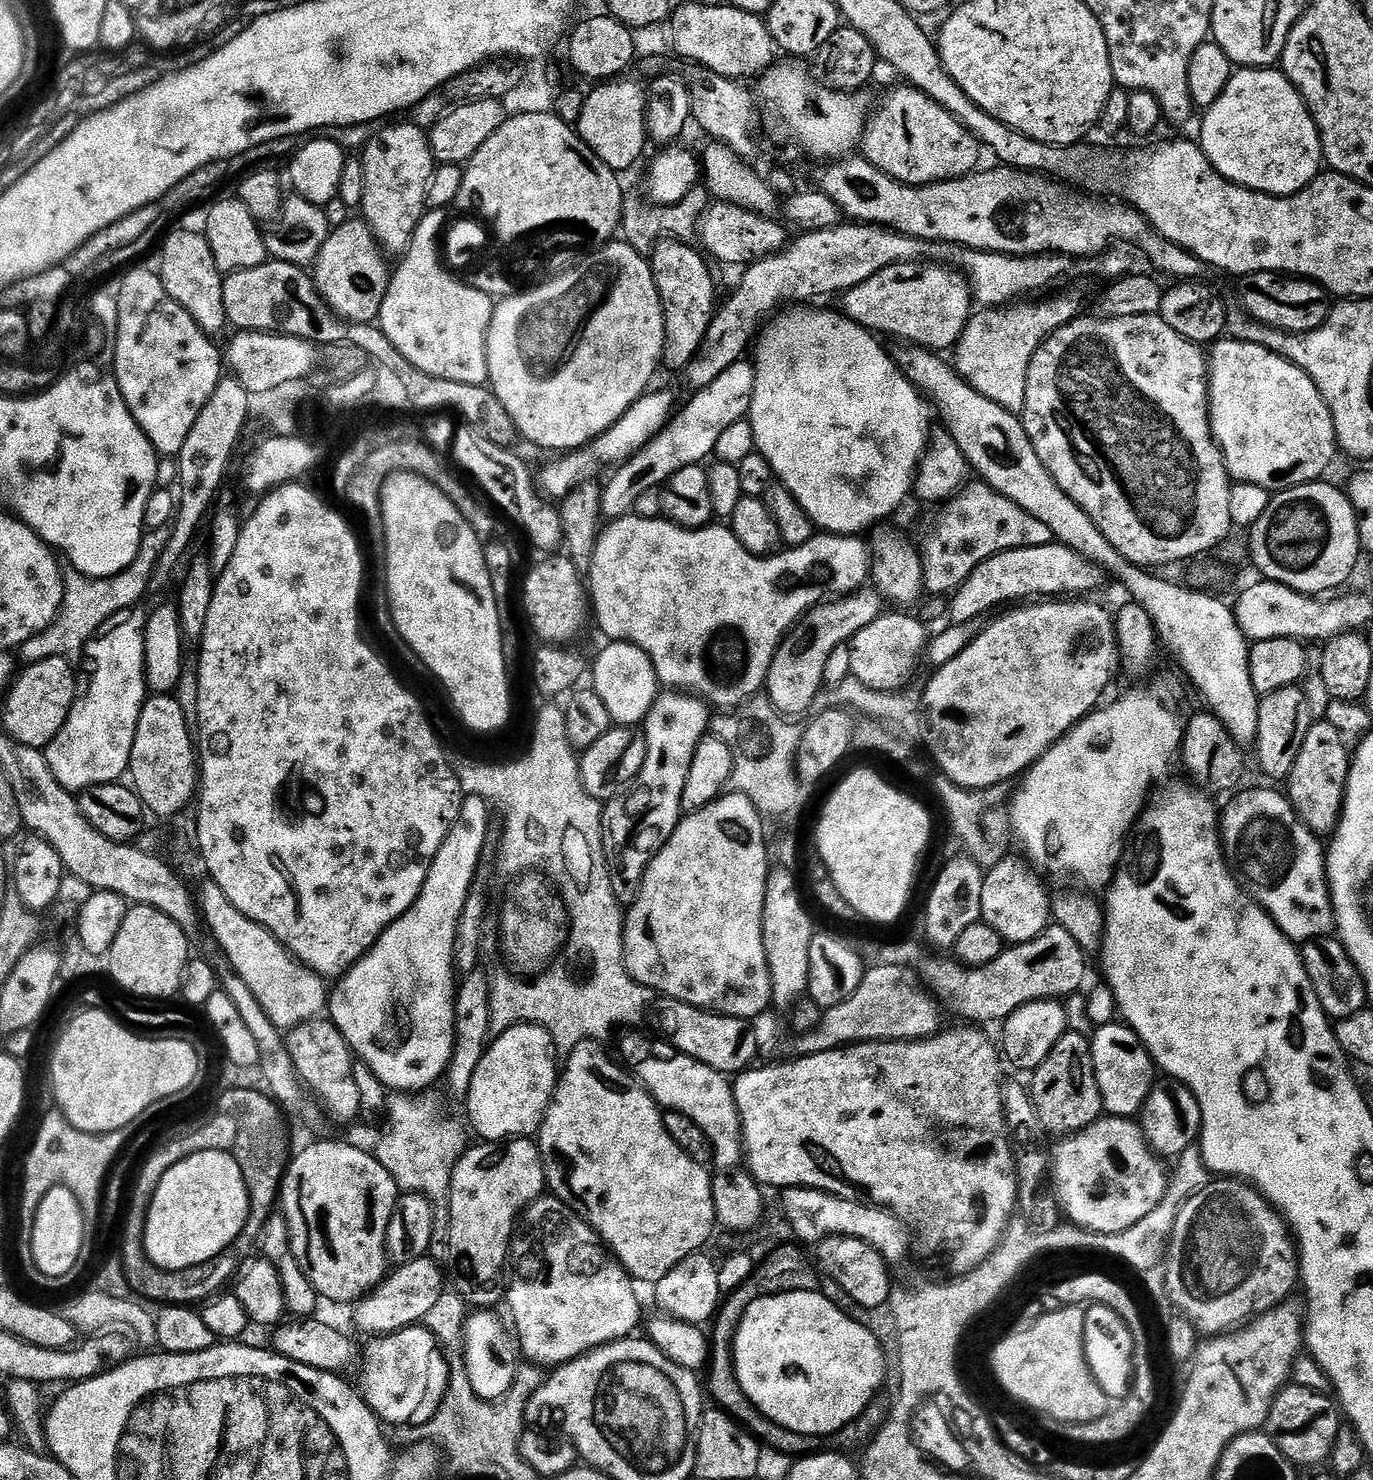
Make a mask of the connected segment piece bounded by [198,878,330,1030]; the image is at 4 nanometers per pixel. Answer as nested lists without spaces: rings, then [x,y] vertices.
[[[205,879],[200,890],[198,906],[200,904],[204,910],[208,928],[228,959],[227,967],[235,973],[239,983],[253,994],[273,1024],[280,1030],[293,1030],[323,1017],[330,1004],[329,989],[324,989],[325,977],[301,964],[282,946],[282,942],[278,942],[278,938],[274,938],[274,934],[270,934],[270,930],[246,918],[246,914],[242,914],[242,910],[238,910],[226,894],[222,894],[222,886],[218,886],[218,882]]]

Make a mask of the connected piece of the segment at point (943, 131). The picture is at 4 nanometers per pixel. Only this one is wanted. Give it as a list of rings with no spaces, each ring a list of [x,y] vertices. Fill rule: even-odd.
[[[899,86],[867,117],[862,137],[862,155],[878,170],[899,180],[901,184],[939,184],[942,180],[955,180],[957,176],[967,176],[977,171],[982,155],[980,143],[938,102],[926,98],[916,88]]]

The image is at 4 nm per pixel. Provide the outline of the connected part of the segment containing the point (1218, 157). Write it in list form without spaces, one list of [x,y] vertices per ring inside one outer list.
[[[1275,67],[1240,68],[1239,70],[1233,71],[1226,90],[1222,90],[1218,102],[1214,102],[1214,106],[1207,108],[1203,116],[1204,121],[1200,124],[1200,137],[1198,137],[1199,146],[1206,154],[1208,161],[1216,167],[1218,174],[1222,174],[1230,183],[1236,184],[1238,187],[1249,188],[1252,192],[1265,192],[1267,196],[1292,196],[1295,192],[1301,192],[1310,181],[1321,175],[1322,149],[1320,147],[1320,131],[1316,129],[1314,118],[1308,113],[1308,106],[1302,97],[1300,97],[1299,90],[1289,82],[1283,71],[1277,70]]]

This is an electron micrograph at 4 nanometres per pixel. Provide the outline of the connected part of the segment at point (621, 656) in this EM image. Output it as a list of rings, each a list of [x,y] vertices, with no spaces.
[[[612,642],[600,652],[596,660],[596,669],[591,669],[590,680],[596,689],[598,698],[606,702],[613,721],[620,726],[640,726],[648,716],[650,706],[654,706],[658,695],[656,671],[649,658],[638,646],[623,642]]]

